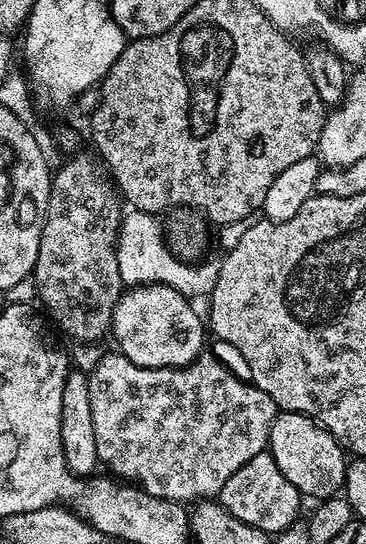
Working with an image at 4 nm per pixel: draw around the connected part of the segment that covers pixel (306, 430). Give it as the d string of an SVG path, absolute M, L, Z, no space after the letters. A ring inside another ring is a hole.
M291 412L277 413L272 421L268 437L267 453L274 456L274 464L298 488L302 496L308 494L315 500L323 500L339 495L344 484L346 469L346 451L326 428L322 428L313 418Z

